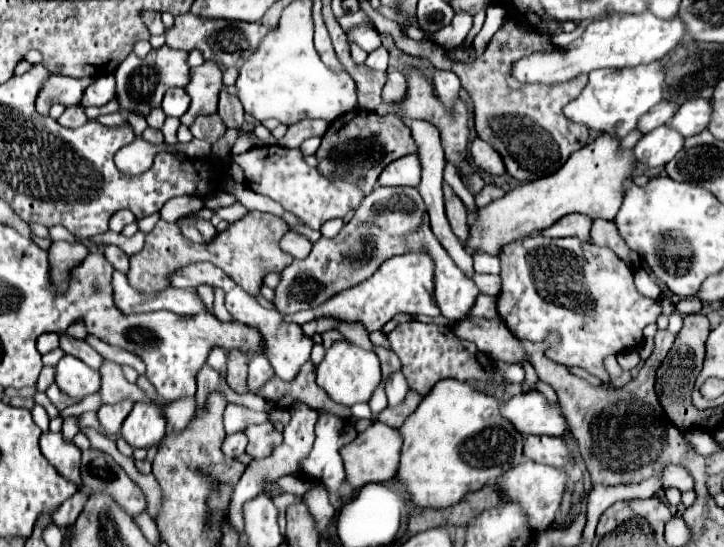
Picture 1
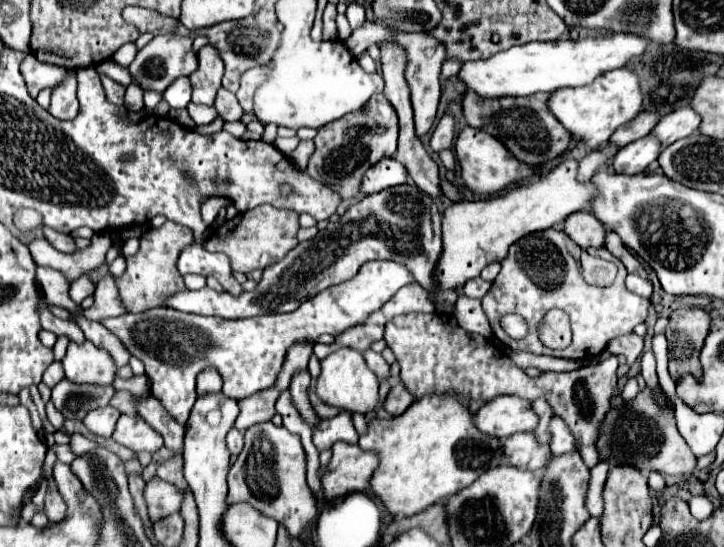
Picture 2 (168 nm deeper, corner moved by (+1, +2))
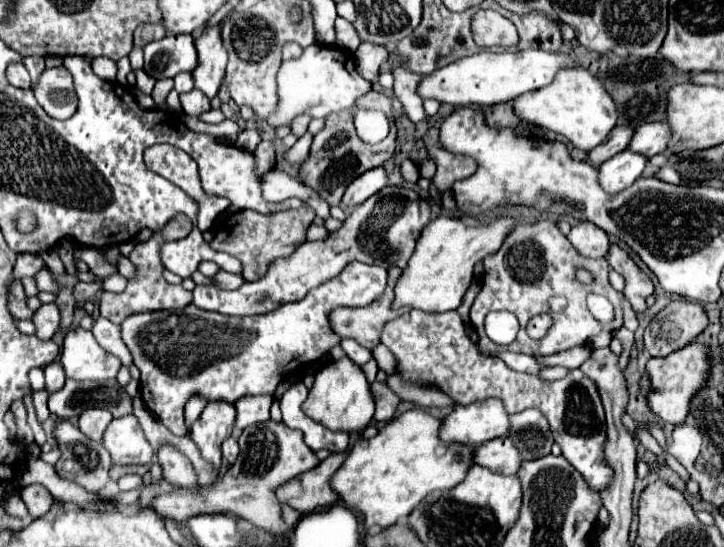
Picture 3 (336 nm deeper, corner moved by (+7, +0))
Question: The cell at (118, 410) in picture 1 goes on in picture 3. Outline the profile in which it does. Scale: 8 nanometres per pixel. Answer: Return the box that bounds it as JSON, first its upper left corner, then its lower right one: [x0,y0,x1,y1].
[78,408,112,442]

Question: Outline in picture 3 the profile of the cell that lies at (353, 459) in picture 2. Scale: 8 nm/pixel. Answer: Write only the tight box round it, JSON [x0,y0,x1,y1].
[280,452,348,514]

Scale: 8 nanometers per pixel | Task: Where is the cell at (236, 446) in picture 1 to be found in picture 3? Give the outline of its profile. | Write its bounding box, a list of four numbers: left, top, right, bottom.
[222,438,238,464]

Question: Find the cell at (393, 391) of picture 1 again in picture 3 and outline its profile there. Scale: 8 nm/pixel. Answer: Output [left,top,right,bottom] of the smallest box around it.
[340,340,372,366]

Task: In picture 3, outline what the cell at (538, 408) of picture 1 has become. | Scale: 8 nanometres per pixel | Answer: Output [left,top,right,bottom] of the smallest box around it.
[440,398,512,446]

